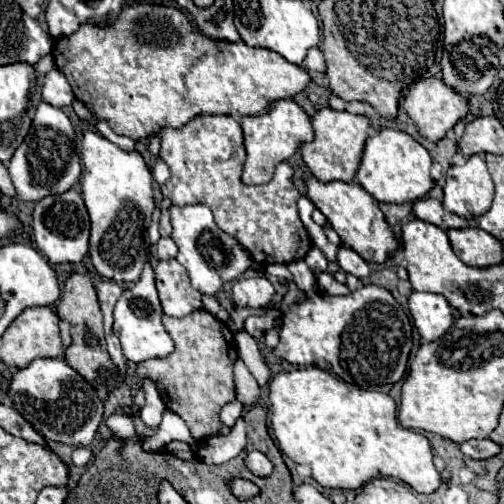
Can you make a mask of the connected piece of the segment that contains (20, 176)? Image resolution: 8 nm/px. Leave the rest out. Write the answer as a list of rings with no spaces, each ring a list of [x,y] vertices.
[[[44,101],[38,105],[24,143],[14,151],[12,159],[8,161],[8,173],[18,191],[16,197],[22,201],[38,201],[46,195],[60,195],[78,181],[82,167],[74,145],[74,129],[62,109],[52,107]]]

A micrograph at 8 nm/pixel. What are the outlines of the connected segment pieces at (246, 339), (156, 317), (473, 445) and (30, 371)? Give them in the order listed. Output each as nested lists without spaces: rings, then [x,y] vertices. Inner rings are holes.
[[[242,329],[242,331],[238,331],[238,333],[234,335],[234,341],[236,341],[236,347],[238,347],[238,357],[248,365],[248,369],[250,369],[250,373],[256,377],[258,385],[264,387],[264,385],[268,383],[268,379],[270,379],[270,369],[268,369],[268,365],[264,363],[264,359],[262,359],[262,355],[260,355],[260,351],[258,351],[258,345],[256,345],[254,337],[250,337],[250,335]]]
[[[150,255],[146,259],[142,277],[128,291],[122,293],[122,297],[114,307],[114,335],[120,339],[124,357],[136,365],[150,357],[168,355],[174,349],[174,343],[162,325],[162,307],[154,287],[154,271],[150,265]]]
[[[470,439],[470,441],[460,443],[460,451],[472,459],[490,459],[490,457],[498,455],[500,449],[502,447],[498,443],[494,443],[492,439]]]
[[[34,359],[28,367],[18,369],[8,385],[8,397],[14,409],[46,439],[64,445],[88,447],[102,421],[102,401],[96,391],[62,359]]]

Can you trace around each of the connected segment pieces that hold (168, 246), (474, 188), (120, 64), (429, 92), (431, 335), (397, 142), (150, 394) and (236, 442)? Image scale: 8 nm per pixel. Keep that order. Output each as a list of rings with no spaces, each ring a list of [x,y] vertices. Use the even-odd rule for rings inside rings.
[[[170,237],[160,239],[156,243],[156,255],[158,255],[158,259],[174,259],[176,253],[178,253],[178,247],[176,247],[176,243]]]
[[[472,155],[464,165],[448,169],[444,185],[444,207],[460,217],[482,215],[490,209],[494,183],[480,155]]]
[[[136,1],[134,5],[122,5],[122,11],[120,11],[118,19],[114,23],[110,23],[110,25],[94,25],[94,23],[80,25],[80,29],[76,33],[72,33],[70,37],[62,37],[62,39],[56,41],[54,55],[56,55],[56,67],[68,79],[68,83],[70,83],[70,87],[74,91],[74,97],[78,101],[82,101],[90,109],[92,119],[94,119],[94,121],[90,121],[90,125],[94,127],[96,121],[106,121],[114,133],[126,135],[126,137],[130,137],[134,141],[148,139],[148,137],[152,137],[162,127],[174,127],[174,129],[178,129],[178,127],[186,125],[190,119],[194,119],[196,115],[232,115],[232,117],[260,115],[260,113],[264,113],[268,109],[270,101],[290,99],[290,97],[294,97],[296,93],[300,93],[310,83],[310,75],[300,65],[294,65],[294,63],[286,61],[276,51],[262,49],[262,47],[248,47],[242,41],[230,43],[230,41],[210,39],[210,37],[206,37],[200,29],[196,29],[190,23],[190,19],[186,17],[186,13],[182,9],[176,9],[176,7],[170,7],[170,5],[162,5],[158,1]]]
[[[436,77],[422,79],[414,85],[410,85],[410,89],[404,95],[402,105],[404,105],[406,113],[410,115],[410,119],[416,123],[418,133],[428,141],[440,141],[456,125],[456,121],[460,121],[468,113],[466,97],[458,95],[456,91],[450,91],[450,87],[446,87]]]
[[[414,291],[408,297],[408,307],[414,317],[414,325],[418,333],[426,341],[440,339],[454,323],[452,307],[444,299],[444,295]]]
[[[380,129],[366,139],[360,167],[356,171],[358,185],[382,203],[404,203],[424,197],[434,181],[430,179],[430,153],[408,133],[398,129]]]
[[[152,381],[144,383],[144,393],[146,393],[146,405],[140,411],[140,417],[148,427],[158,427],[160,419],[162,419],[162,411],[166,409],[166,405],[162,403],[160,393]]]
[[[240,417],[228,435],[214,435],[202,441],[198,457],[208,465],[226,463],[236,455],[240,455],[244,447],[246,447],[246,421],[244,417]]]

